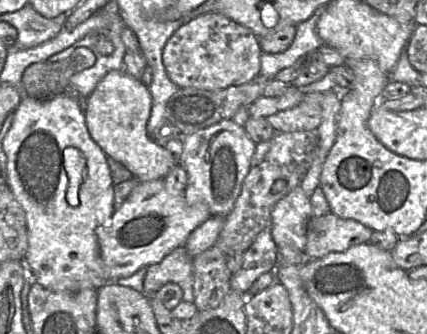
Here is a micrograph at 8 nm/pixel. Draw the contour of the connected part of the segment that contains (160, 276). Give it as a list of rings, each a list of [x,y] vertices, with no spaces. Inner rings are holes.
[[[184,246],[177,247],[160,262],[147,266],[143,281],[143,293],[156,293],[163,285],[169,282],[176,283],[182,289],[182,300],[194,301],[193,257]]]

